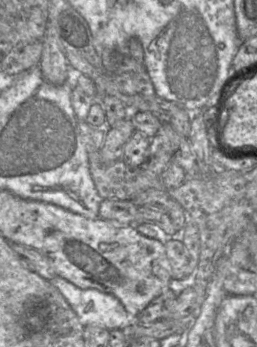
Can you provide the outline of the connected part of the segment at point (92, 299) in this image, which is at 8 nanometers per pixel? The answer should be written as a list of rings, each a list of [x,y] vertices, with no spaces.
[[[64,278],[49,280],[67,300],[84,327],[97,326],[108,330],[125,329],[137,322],[117,297],[96,289],[81,289]]]

